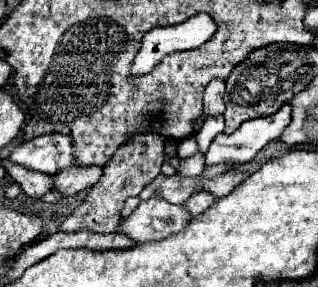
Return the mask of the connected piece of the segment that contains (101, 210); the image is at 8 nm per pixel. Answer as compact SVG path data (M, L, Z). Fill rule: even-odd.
M147 134L147 136L133 138L127 144L135 144L135 146L121 146L113 154L111 162L103 168L101 180L89 190L87 198L75 208L75 212L71 216L67 216L63 220L63 224L59 226L61 232L79 232L79 230L87 230L87 232L95 232L95 234L115 232L115 228L117 228L115 224L119 224L119 220L121 220L119 214L121 214L123 202L129 196L139 196L143 186L161 172L161 164L165 162L163 136ZM127 156L137 156L137 158L129 158L129 162L125 162Z

